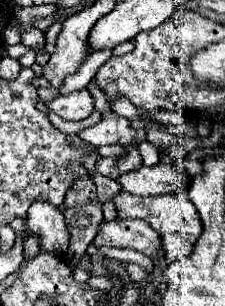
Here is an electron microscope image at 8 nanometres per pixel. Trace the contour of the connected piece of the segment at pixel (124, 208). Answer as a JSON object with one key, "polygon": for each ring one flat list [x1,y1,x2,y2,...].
{"polygon":[[120,192,114,198,114,206,118,210,118,218,142,218,146,220,154,230,160,230,160,236,164,240,164,250,168,262,188,258,194,250,196,240,202,234,202,220,198,216,198,210,190,202,186,194,172,194,172,196,132,196,128,192]]}

